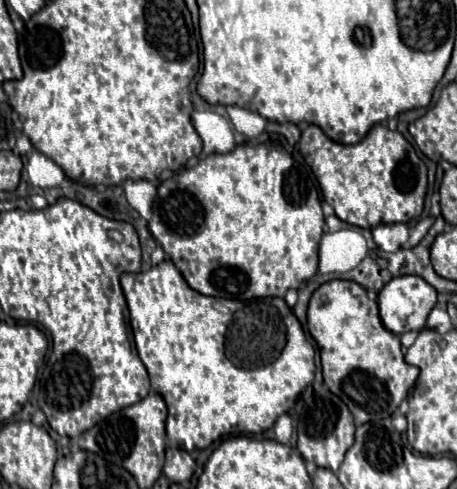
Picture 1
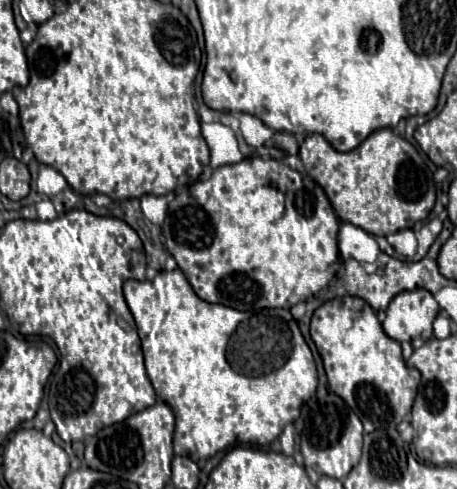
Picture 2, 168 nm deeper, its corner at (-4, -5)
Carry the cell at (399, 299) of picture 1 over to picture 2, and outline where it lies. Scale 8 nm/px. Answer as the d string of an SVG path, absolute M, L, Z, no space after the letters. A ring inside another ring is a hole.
M406 290L390 302L382 324L384 332L396 342L424 342L432 338L432 322L438 310L428 290Z

